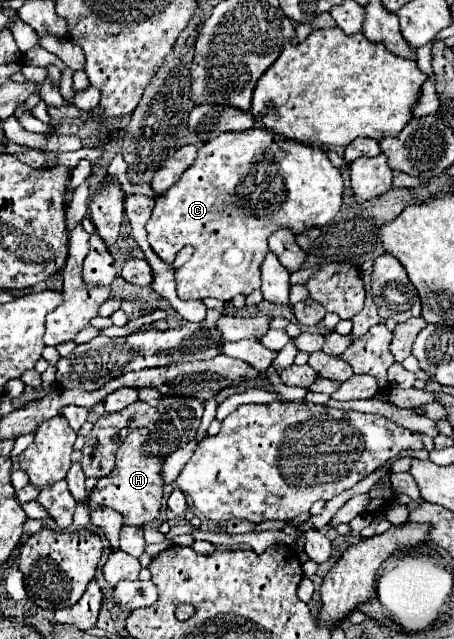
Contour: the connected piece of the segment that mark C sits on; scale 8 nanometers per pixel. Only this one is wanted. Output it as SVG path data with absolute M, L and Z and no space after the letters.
M265 127L231 133L225 131L207 141L199 149L195 163L181 175L181 179L167 193L155 199L155 209L147 223L147 239L151 249L167 265L173 265L177 251L185 245L195 249L193 257L183 267L175 269L177 295L181 299L215 297L227 303L239 293L249 295L253 289L261 287L259 267L269 251L267 237L275 229L291 227L293 233L301 233L309 227L327 225L341 209L341 195L341 171L329 161L323 149L285 139Z

